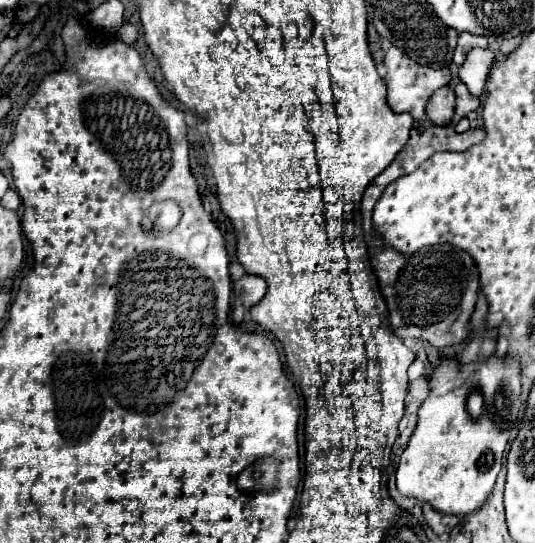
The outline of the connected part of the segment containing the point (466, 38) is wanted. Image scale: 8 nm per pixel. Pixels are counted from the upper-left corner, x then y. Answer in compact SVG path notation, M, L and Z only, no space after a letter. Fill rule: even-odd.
M460 33L460 39L458 39L458 47L454 51L454 63L456 65L462 65L468 51L476 49L476 47L486 47L488 41L486 37L480 37L480 35L472 35L472 33Z

